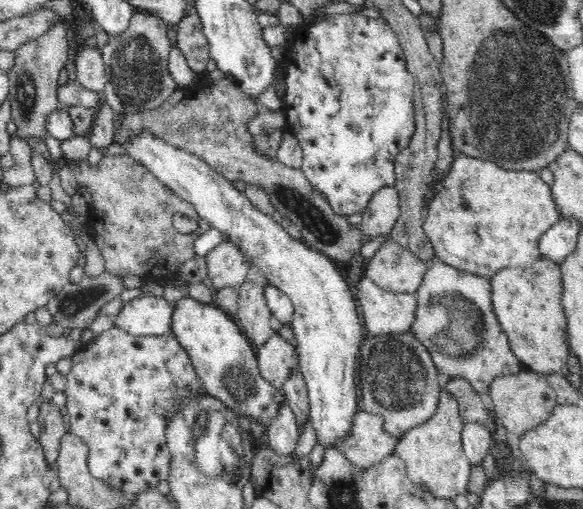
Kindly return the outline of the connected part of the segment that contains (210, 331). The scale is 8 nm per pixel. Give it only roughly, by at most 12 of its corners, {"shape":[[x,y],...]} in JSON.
{"shape":[[176,302],[171,335],[207,394],[262,428],[288,397],[213,304]]}

